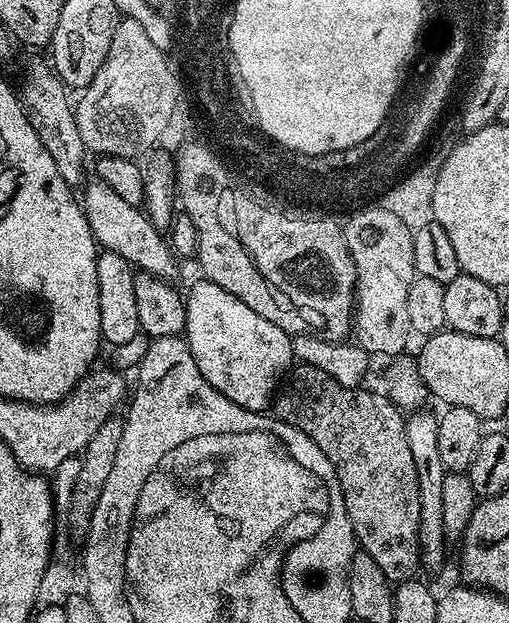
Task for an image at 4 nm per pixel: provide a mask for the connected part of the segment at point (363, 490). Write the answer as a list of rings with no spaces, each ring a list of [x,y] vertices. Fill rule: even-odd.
[[[298,363],[288,373],[284,383],[280,385],[271,405],[271,412],[278,420],[287,422],[301,430],[303,434],[307,434],[307,437],[311,438],[330,459],[331,466],[334,467],[334,473],[337,475],[338,484],[342,488],[343,502],[346,503],[347,514],[350,516],[351,526],[357,535],[360,551],[371,554],[371,558],[375,558],[379,570],[383,570],[383,574],[390,582],[410,579],[416,573],[413,571],[422,567],[421,547],[419,546],[419,474],[415,474],[415,458],[411,455],[411,445],[407,443],[406,417],[403,415],[402,409],[393,404],[388,397],[370,390],[368,387],[348,388],[347,386],[339,386],[339,382],[335,382],[335,378],[331,378],[331,374],[323,374],[323,370],[315,370],[315,366]]]

